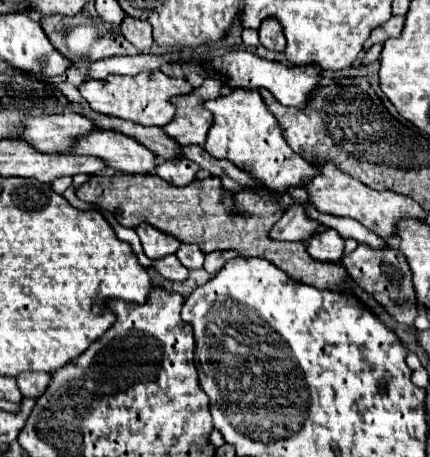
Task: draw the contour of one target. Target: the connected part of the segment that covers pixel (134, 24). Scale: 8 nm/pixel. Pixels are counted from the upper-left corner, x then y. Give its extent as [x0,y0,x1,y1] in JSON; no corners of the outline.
[119,16,153,52]

